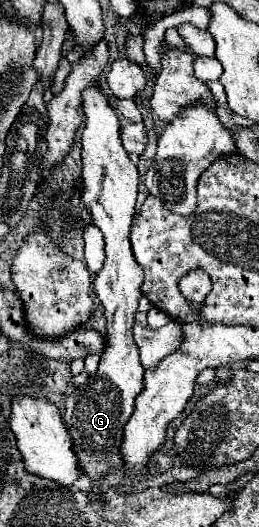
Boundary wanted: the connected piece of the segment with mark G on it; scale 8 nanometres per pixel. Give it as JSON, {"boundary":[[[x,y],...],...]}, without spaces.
{"boundary":[[[89,87],[87,93],[83,93],[83,113],[85,113],[85,129],[83,129],[83,193],[81,193],[81,203],[83,207],[91,213],[93,223],[101,229],[105,237],[105,265],[97,273],[93,281],[93,291],[99,297],[99,301],[105,307],[105,317],[107,317],[107,353],[103,353],[97,373],[87,379],[85,385],[75,389],[69,399],[67,399],[67,411],[63,415],[67,429],[71,429],[71,435],[75,437],[75,453],[79,453],[79,461],[83,461],[83,473],[89,475],[91,479],[103,479],[107,473],[113,473],[121,467],[121,455],[119,447],[123,441],[123,427],[127,419],[133,413],[133,401],[143,389],[143,365],[139,363],[139,351],[131,335],[131,327],[135,323],[135,313],[137,313],[137,303],[143,285],[143,269],[137,265],[133,253],[131,253],[131,243],[129,243],[129,233],[131,233],[131,221],[135,215],[135,201],[137,201],[139,174],[137,167],[129,161],[129,155],[125,147],[121,145],[121,131],[119,131],[119,119],[115,111],[109,107],[107,97],[99,93],[99,89]]]}

